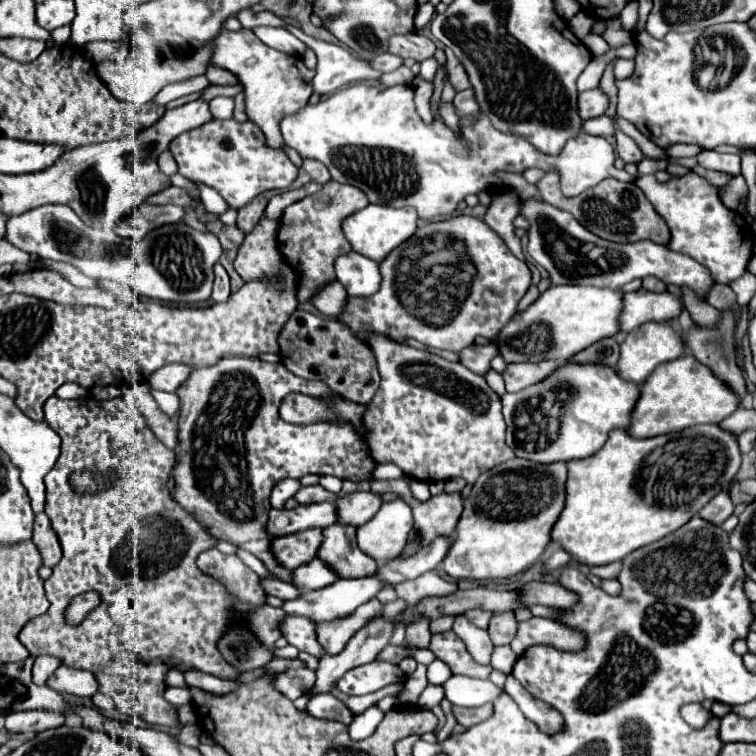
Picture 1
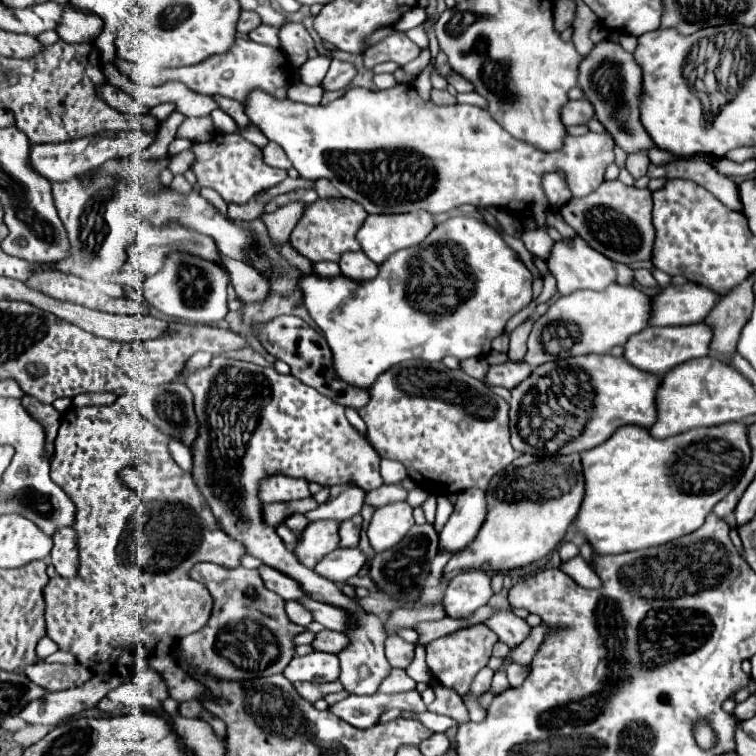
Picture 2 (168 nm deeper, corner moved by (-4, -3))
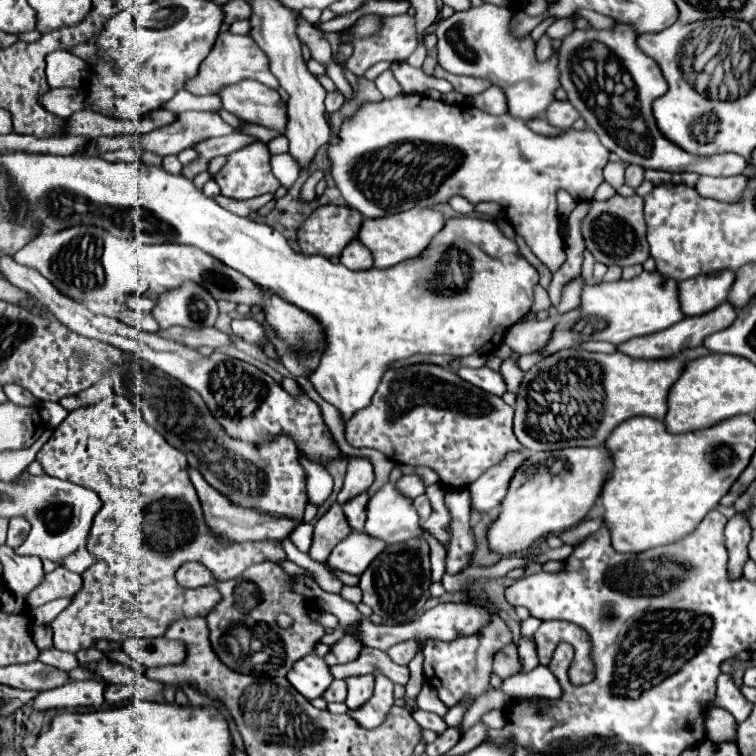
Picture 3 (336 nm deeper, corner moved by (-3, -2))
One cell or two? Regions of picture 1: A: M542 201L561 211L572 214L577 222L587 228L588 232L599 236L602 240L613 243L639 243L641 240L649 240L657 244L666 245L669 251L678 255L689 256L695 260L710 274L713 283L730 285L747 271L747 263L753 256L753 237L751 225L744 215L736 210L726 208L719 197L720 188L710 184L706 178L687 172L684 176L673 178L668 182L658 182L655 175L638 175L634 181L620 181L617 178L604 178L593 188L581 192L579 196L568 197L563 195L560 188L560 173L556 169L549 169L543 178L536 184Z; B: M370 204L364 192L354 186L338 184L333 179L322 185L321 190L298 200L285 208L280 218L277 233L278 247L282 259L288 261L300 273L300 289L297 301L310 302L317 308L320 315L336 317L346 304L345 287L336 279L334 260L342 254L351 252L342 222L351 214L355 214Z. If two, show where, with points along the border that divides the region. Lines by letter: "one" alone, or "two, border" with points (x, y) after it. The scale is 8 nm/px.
A: two, border (634, 181), (653, 210), (668, 227), (669, 237), (666, 245)
B: two, border (336, 279), (320, 286), (312, 294), (310, 301)

